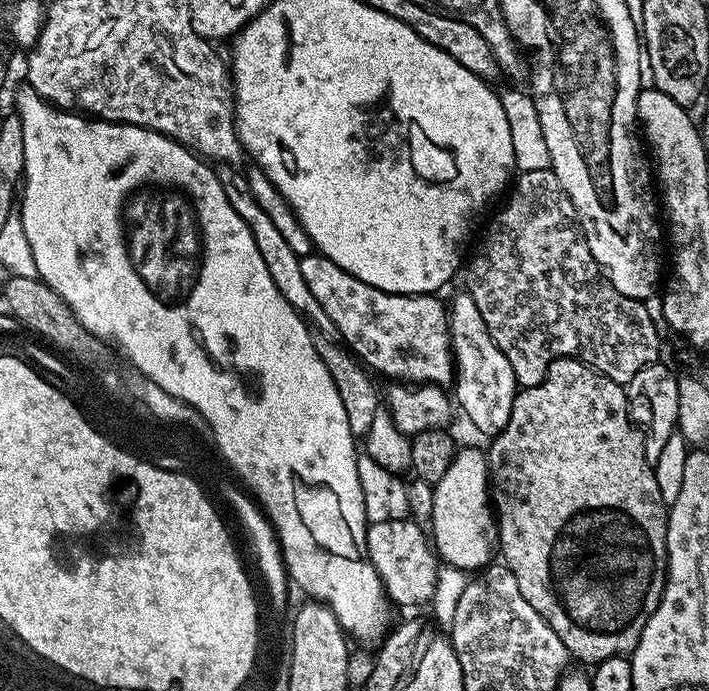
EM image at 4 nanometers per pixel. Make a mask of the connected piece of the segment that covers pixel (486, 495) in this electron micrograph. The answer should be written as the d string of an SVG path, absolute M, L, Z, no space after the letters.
M462 447L455 453L452 465L432 492L432 532L434 552L445 564L456 568L480 570L493 559L498 544L498 525L490 503L488 457L476 448Z

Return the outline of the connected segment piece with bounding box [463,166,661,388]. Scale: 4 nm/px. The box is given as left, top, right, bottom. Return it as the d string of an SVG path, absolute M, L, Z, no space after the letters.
M551 167L532 168L518 176L511 185L512 197L508 205L489 222L484 241L477 246L476 253L467 257L463 276L468 283L471 307L482 318L506 362L510 362L520 388L542 382L549 366L565 358L581 360L606 378L626 386L638 370L661 359L660 336L648 313L649 305L622 294L608 283L599 262L590 254L582 238L576 207L564 193L562 182L558 182Z

